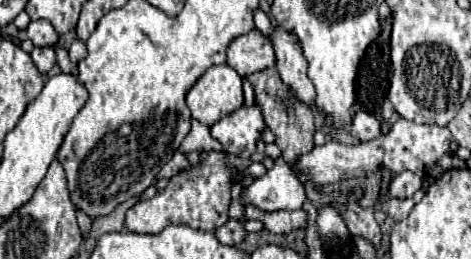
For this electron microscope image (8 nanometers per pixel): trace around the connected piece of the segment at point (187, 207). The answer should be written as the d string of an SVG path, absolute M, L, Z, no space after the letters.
M199 151L201 161L169 179L167 187L149 201L135 203L125 217L125 227L133 233L157 233L169 223L181 223L201 231L215 231L229 221L227 209L231 203L233 177L225 151Z

